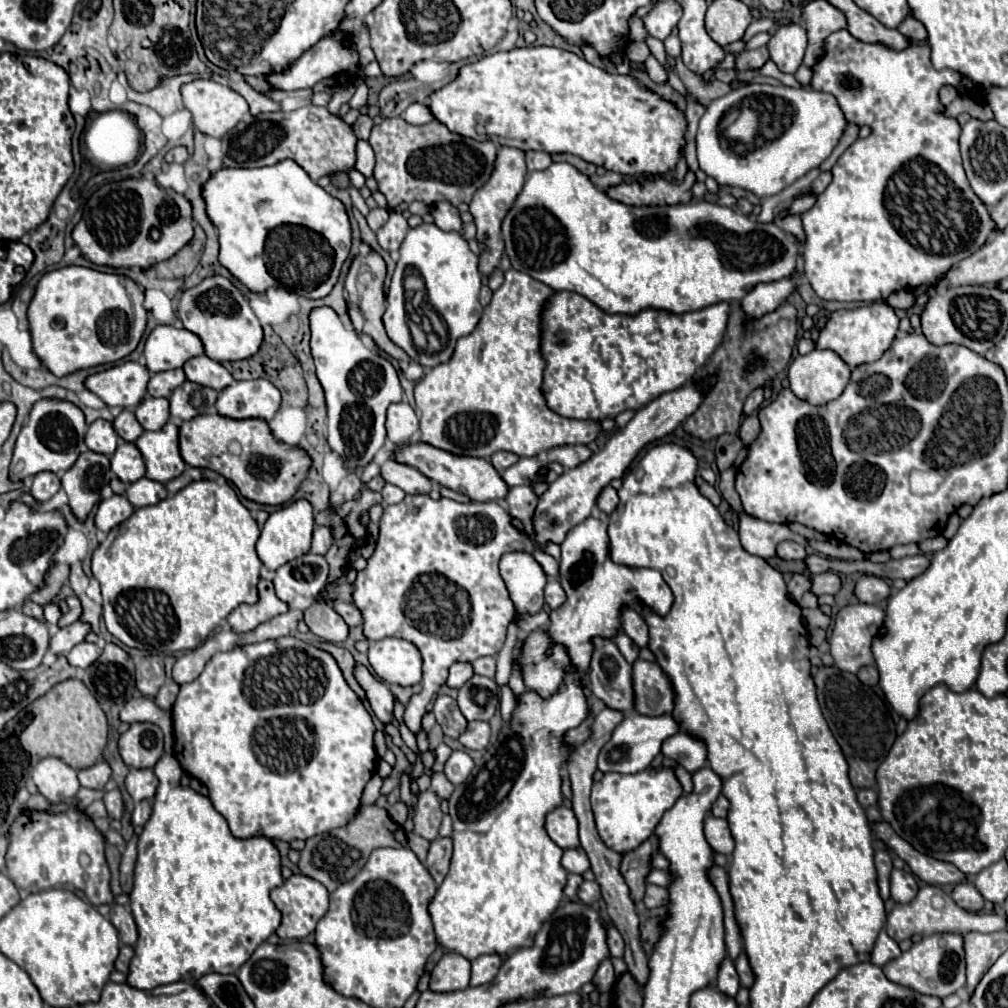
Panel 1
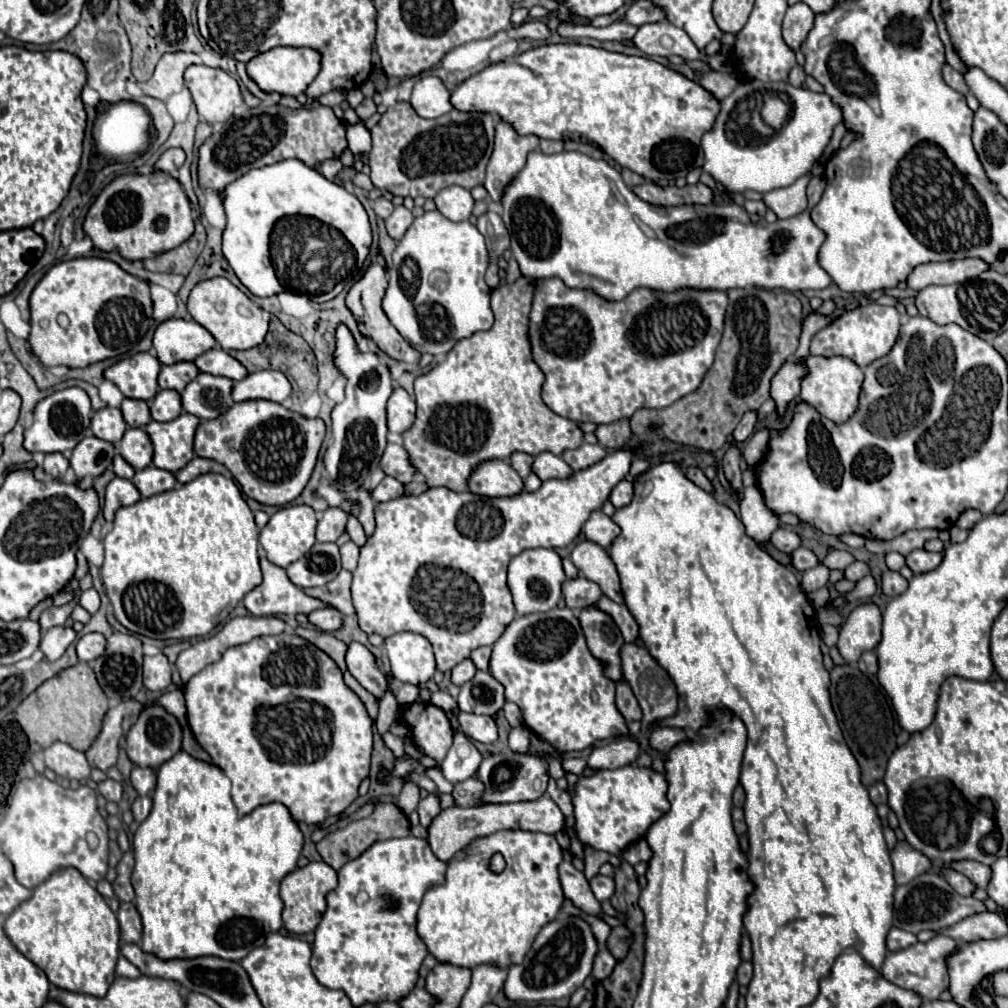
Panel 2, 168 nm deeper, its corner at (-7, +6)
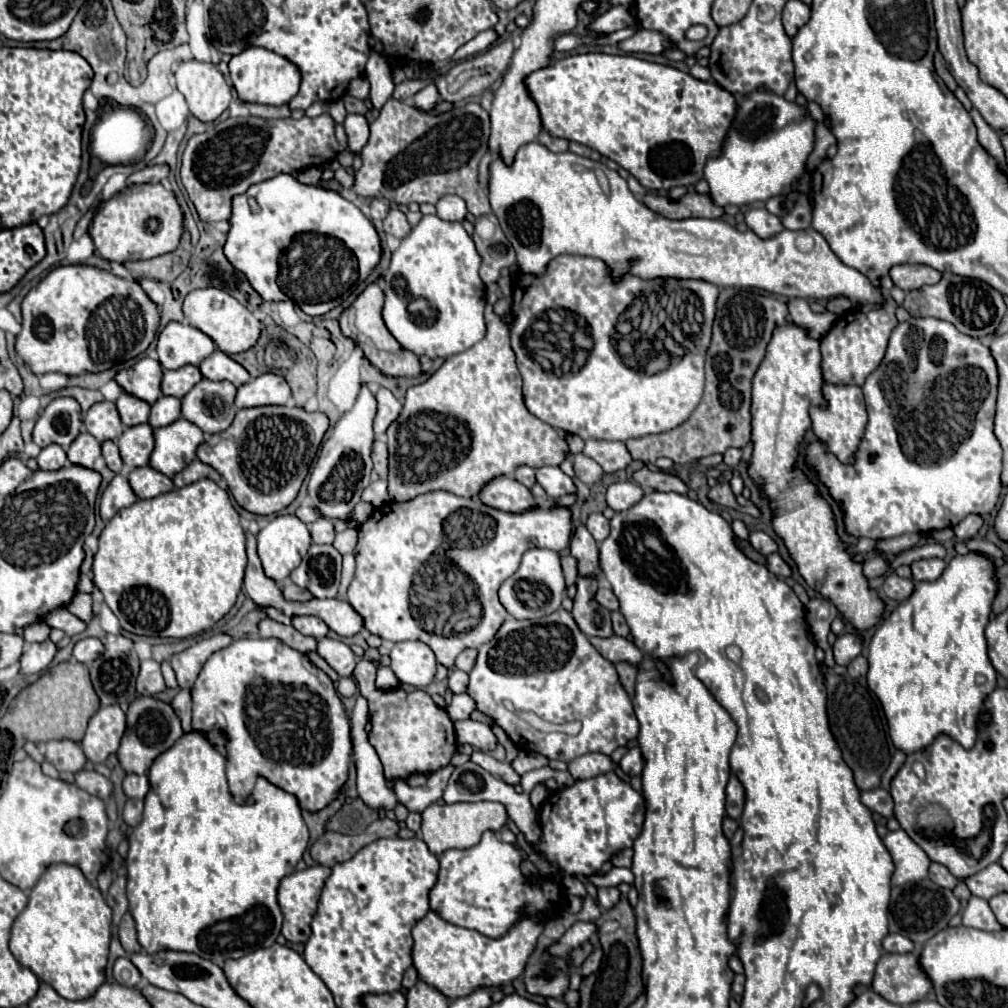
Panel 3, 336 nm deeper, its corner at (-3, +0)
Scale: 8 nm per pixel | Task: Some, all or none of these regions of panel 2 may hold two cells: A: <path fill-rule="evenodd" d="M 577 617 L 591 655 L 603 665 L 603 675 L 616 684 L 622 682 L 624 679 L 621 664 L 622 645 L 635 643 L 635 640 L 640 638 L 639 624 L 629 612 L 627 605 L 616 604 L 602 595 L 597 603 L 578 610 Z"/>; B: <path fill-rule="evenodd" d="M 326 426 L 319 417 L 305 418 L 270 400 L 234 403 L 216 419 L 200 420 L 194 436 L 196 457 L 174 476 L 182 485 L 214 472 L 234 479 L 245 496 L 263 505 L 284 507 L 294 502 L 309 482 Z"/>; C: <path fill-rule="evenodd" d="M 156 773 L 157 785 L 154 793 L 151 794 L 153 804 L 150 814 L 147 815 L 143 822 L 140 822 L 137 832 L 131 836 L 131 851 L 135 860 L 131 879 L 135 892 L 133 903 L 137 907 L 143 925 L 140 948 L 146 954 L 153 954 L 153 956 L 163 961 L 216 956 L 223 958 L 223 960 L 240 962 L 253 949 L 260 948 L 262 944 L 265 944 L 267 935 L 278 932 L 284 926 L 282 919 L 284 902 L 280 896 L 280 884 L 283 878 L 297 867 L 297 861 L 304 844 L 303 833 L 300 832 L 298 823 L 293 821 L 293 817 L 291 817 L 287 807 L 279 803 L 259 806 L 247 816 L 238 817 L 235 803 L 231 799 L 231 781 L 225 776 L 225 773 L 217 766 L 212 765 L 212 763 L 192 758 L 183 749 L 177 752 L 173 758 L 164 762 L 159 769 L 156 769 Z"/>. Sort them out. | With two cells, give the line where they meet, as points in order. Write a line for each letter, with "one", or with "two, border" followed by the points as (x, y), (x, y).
A: two, border (590, 607), (596, 607), (604, 611), (613, 620), (626, 642)
B: two, border (196, 457), (206, 457), (218, 461), (232, 478)
C: one

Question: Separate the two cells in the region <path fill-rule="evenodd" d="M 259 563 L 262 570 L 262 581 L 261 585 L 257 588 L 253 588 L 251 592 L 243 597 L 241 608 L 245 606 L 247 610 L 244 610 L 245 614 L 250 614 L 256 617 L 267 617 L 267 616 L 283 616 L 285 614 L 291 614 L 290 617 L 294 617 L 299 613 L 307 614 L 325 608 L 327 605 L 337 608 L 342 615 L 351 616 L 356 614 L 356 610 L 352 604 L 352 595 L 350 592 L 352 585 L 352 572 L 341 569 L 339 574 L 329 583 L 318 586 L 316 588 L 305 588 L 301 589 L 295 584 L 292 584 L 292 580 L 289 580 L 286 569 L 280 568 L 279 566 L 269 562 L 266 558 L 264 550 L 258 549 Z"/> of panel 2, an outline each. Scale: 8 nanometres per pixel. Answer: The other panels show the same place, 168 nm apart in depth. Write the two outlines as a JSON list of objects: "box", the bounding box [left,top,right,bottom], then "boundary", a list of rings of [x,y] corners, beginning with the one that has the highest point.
[{"box":[241,548,327,617],"boundary":[[[262,548],[258,549],[258,555],[262,570],[262,581],[261,585],[257,586],[257,588],[253,588],[251,592],[243,597],[241,608],[244,606],[247,608],[247,610],[244,610],[245,614],[250,614],[256,617],[274,615],[287,617],[285,614],[291,614],[290,617],[294,617],[299,613],[309,615],[313,610],[327,607],[327,603],[318,600],[318,598],[308,596],[308,594],[303,592],[303,589],[292,584],[292,580],[289,580],[286,574],[286,569],[280,568],[272,562],[269,562],[269,559],[266,558],[265,552]]]},{"box":[303,569,356,616],"boundary":[[[341,569],[339,574],[329,583],[316,588],[305,588],[303,592],[333,606],[333,608],[337,608],[342,615],[351,616],[356,614],[352,604],[351,585],[352,572]]]}]

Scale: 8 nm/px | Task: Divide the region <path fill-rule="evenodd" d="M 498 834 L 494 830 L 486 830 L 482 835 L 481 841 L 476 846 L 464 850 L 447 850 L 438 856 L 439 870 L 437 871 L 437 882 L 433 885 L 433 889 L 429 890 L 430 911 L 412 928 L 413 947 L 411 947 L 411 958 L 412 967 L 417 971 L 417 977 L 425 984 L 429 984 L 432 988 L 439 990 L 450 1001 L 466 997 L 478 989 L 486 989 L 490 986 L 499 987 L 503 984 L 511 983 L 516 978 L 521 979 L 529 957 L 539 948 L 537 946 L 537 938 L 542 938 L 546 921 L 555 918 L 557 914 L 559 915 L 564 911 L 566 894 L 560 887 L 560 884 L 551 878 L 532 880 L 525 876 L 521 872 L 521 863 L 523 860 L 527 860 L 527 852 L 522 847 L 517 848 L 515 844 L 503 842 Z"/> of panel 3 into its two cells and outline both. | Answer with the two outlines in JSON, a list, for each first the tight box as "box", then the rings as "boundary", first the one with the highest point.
[{"box":[429,830,566,939],"boundary":[[[486,830],[476,846],[464,850],[447,850],[440,854],[437,882],[429,890],[430,911],[436,912],[449,924],[476,930],[494,939],[501,939],[521,919],[533,916],[543,916],[546,920],[555,918],[564,911],[566,903],[566,894],[557,881],[551,878],[532,880],[521,872],[521,863],[528,858],[527,852],[515,844],[503,842],[498,834],[494,830]]]},{"box":[412,911,546,1001],"boundary":[[[429,911],[412,928],[412,967],[419,980],[439,990],[450,1001],[478,989],[511,983],[522,978],[529,957],[538,950],[537,938],[542,938],[546,921],[543,916],[521,919],[501,939],[494,939],[476,930],[449,924],[436,912]]]}]

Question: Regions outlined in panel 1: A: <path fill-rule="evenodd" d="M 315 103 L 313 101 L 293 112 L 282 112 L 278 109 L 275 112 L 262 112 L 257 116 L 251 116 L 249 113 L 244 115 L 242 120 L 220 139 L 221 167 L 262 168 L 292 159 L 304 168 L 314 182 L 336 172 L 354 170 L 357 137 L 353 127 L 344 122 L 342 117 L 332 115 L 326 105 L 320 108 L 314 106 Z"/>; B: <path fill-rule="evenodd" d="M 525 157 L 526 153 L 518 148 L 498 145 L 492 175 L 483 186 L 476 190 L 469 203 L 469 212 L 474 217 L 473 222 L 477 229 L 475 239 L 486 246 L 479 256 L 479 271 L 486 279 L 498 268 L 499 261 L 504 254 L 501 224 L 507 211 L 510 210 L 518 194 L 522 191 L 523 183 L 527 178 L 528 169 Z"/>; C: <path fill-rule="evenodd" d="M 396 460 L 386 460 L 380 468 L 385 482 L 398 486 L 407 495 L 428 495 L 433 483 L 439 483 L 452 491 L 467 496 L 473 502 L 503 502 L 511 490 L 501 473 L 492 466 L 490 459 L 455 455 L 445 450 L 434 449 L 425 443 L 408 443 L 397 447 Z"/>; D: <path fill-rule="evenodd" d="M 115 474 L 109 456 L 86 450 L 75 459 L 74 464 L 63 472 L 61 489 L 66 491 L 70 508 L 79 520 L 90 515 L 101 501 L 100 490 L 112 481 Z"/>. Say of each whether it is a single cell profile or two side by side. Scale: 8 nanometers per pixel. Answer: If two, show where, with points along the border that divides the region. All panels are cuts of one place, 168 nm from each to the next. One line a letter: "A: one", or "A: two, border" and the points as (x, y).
A: one
B: one
C: two, border (395, 460), (408, 463), (419, 469), (433, 482)
D: one

